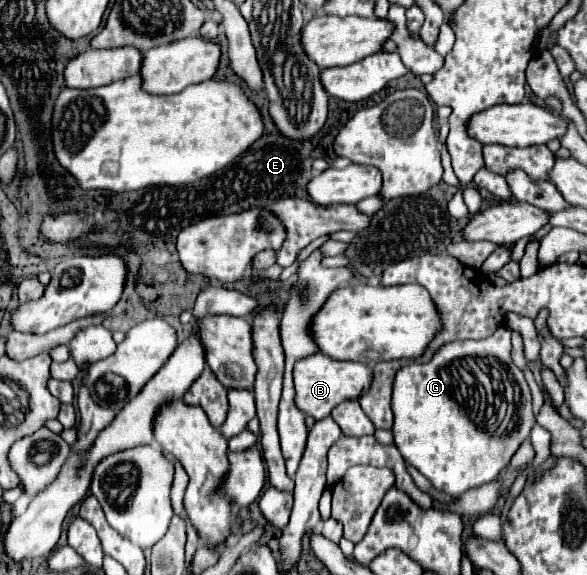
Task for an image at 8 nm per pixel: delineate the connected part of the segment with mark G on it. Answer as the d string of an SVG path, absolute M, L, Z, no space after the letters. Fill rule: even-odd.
M502 325L492 337L486 337L486 339L466 339L466 341L452 341L452 343L446 343L442 345L434 357L428 361L428 363L412 363L412 365L406 365L402 367L398 373L396 373L396 379L394 379L394 387L392 387L392 413L394 413L394 425L392 425L392 435L394 435L394 445L398 447L398 451L402 453L402 457L406 459L406 463L414 465L426 479L430 479L430 483L438 489L438 491L444 491L448 495L454 495L458 497L460 493L464 493L466 489L470 487L478 487L482 483L490 483L498 471L502 467L506 467L512 459L512 455L516 453L516 449L520 447L520 443L524 439L530 437L530 429L534 425L534 415L532 415L532 395L530 395L530 389L528 389L528 383L524 379L524 373L512 363L510 359L510 333L512 329Z

